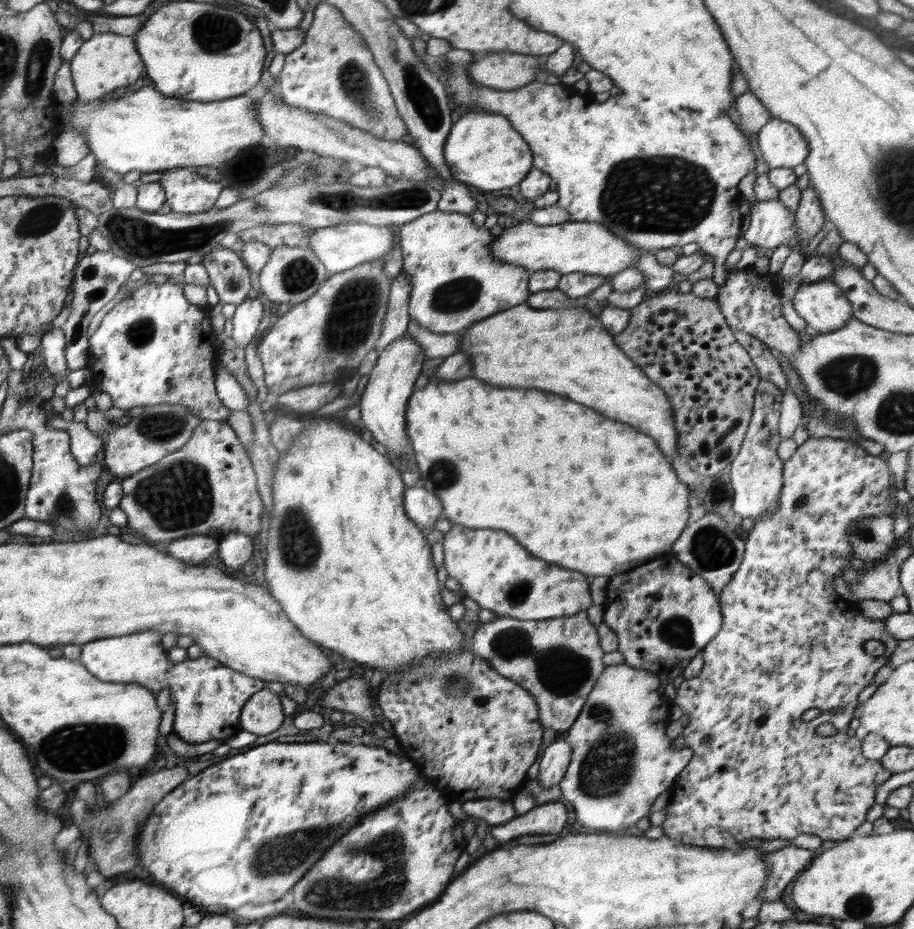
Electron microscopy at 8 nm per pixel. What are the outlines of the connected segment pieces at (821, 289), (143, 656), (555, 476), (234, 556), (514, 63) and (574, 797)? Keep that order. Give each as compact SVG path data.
M831 280L803 284L792 303L798 315L820 333L842 328L854 318L850 301Z
M149 630L115 637L104 637L81 645L79 661L100 680L135 683L158 694L170 688L174 701L173 732L189 743L221 740L224 742L243 730L240 715L244 703L259 690L266 688L262 679L234 671L215 658L203 655L196 659L172 664L162 647L163 636Z
M429 378L428 383L417 391L413 391L407 402L406 430L412 440L412 448L416 451L419 485L435 494L441 502L443 516L452 523L468 528L491 528L511 534L532 556L556 566L580 570L585 575L614 576L631 571L640 565L651 563L657 558L671 555L676 538L686 528L688 520L688 485L678 479L676 471L659 449L656 440L651 436L638 432L636 428L608 420L594 412L592 408L584 408L572 400L564 400L558 404L558 396L550 392L536 390L514 390L514 388L494 388L476 378L466 378L460 382L440 382L437 378Z
M231 532L220 538L218 552L224 569L241 575L243 566L253 558L253 538L241 532Z
M496 52L488 54L470 66L470 78L482 86L502 88L502 90L518 90L537 78L540 62L536 56L524 56L514 52Z
M625 662L606 667L596 679L579 717L566 734L566 742L572 747L572 754L564 779L559 783L562 801L568 801L574 806L582 826L622 830L636 825L639 819L649 816L654 801L672 788L676 778L682 774L682 769L690 763L691 748L672 748L671 736L665 732L670 722L670 711L667 718L666 710L662 716L654 715L665 701L658 693L658 688L664 682L665 677L632 668Z

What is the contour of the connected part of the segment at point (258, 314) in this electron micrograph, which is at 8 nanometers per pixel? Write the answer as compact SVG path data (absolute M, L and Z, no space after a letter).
M261 297L244 300L240 306L236 307L232 322L234 330L231 336L237 344L236 348L245 349L248 346L261 324L263 315L266 314Z

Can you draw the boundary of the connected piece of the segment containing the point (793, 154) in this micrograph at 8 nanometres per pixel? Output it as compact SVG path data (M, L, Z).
M771 119L757 132L762 158L769 168L794 168L809 155L808 141L799 128L785 120Z

